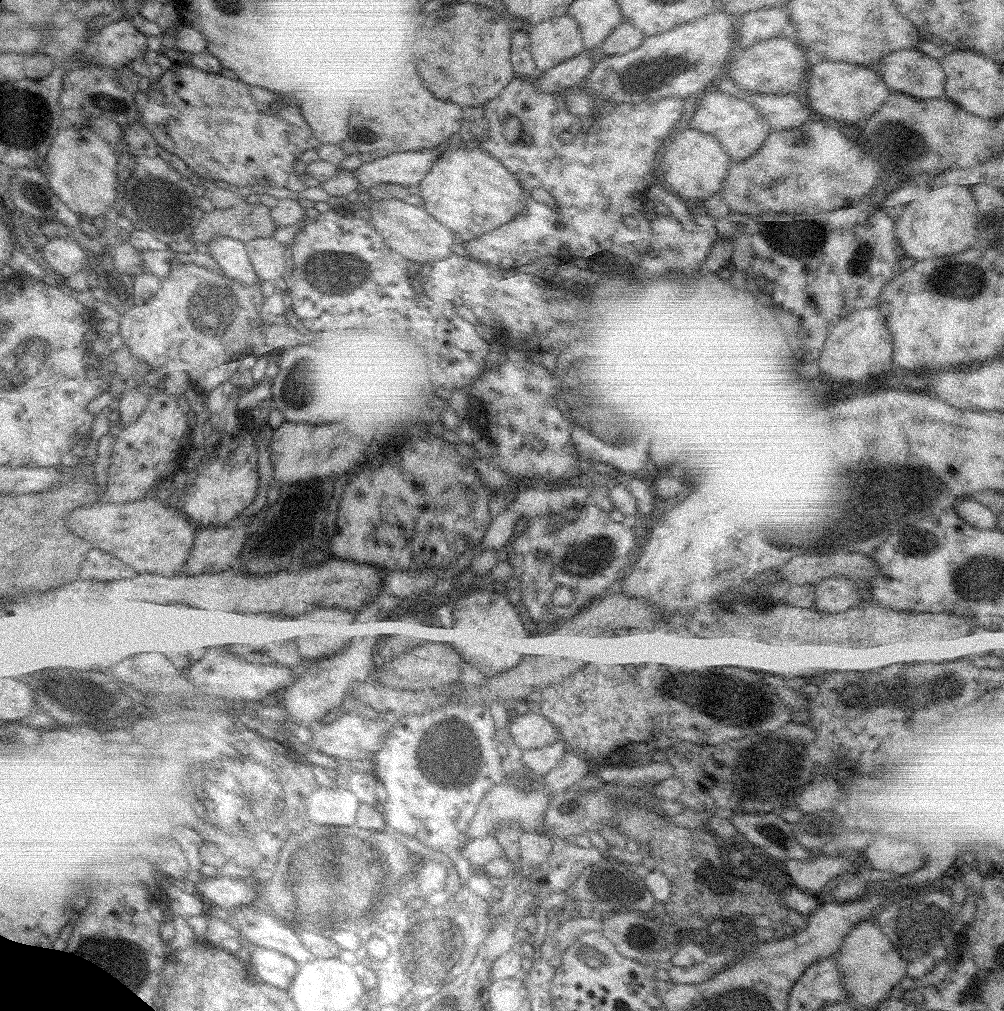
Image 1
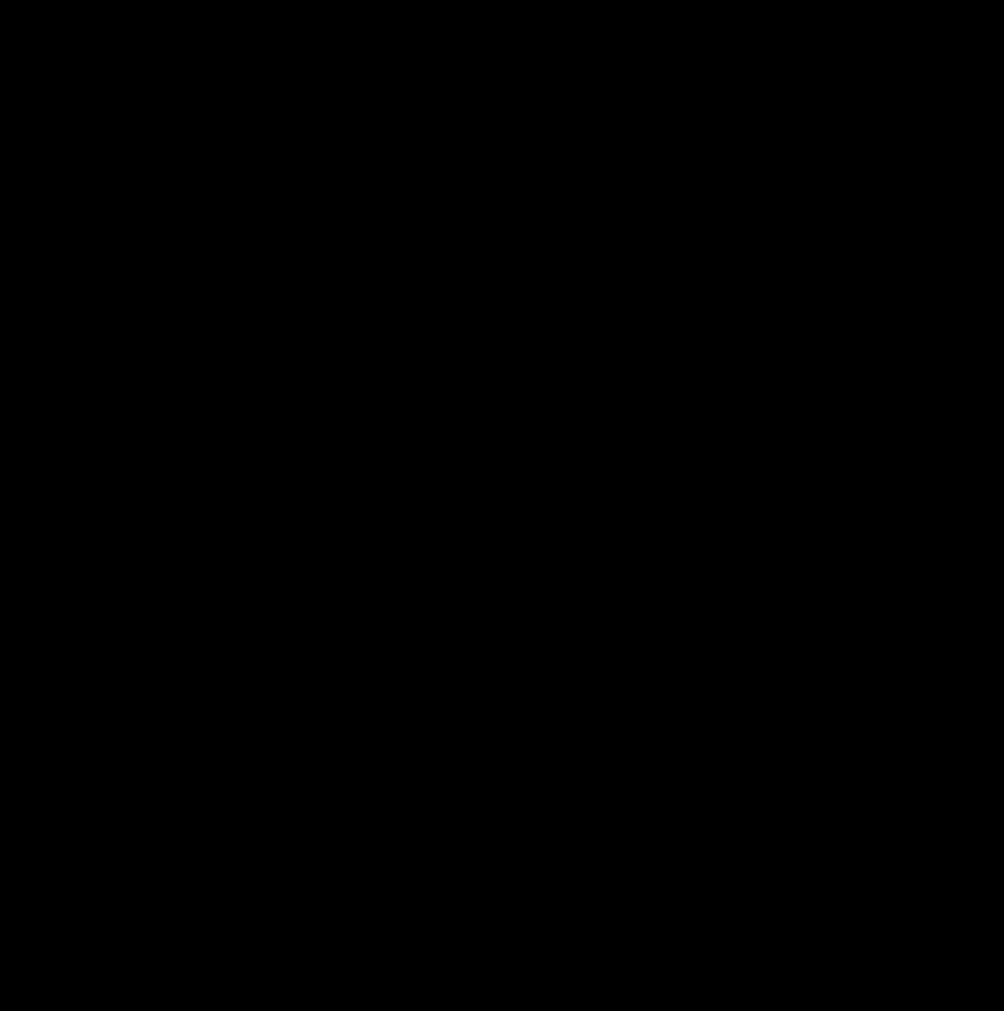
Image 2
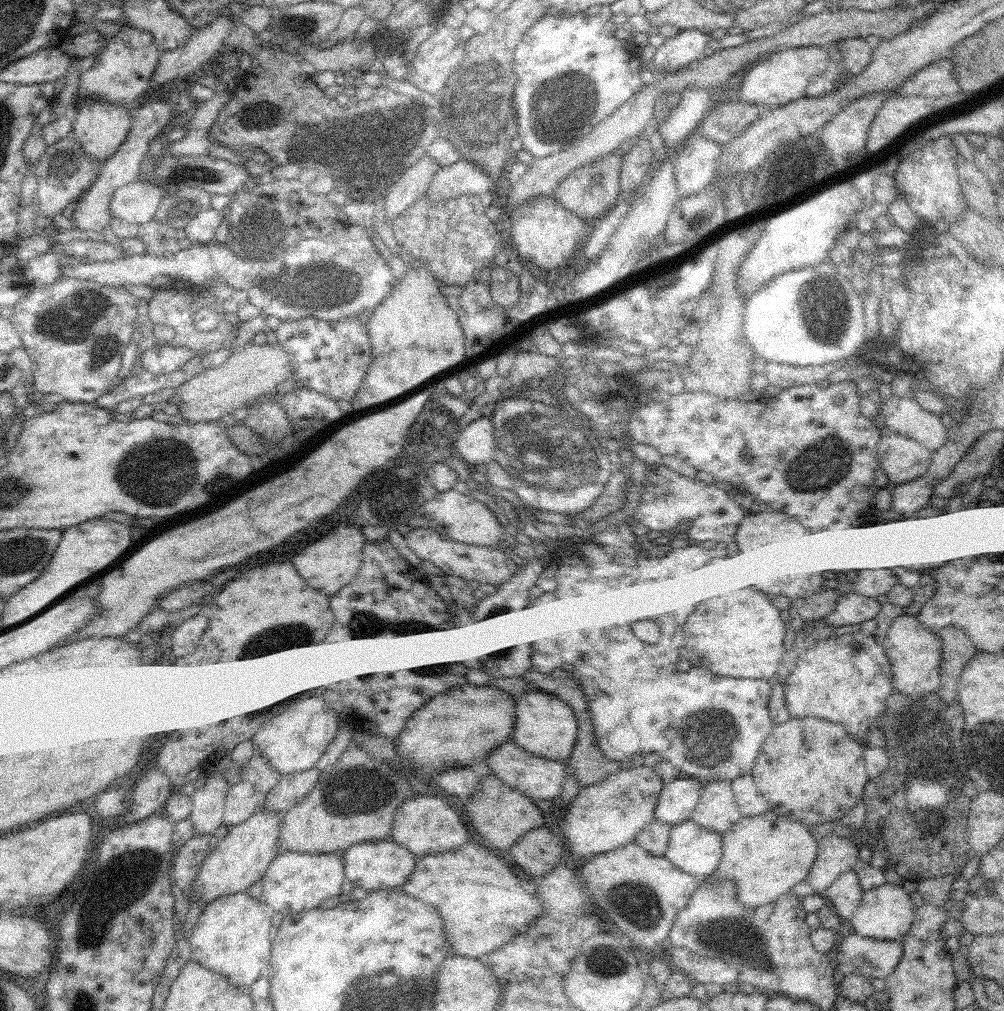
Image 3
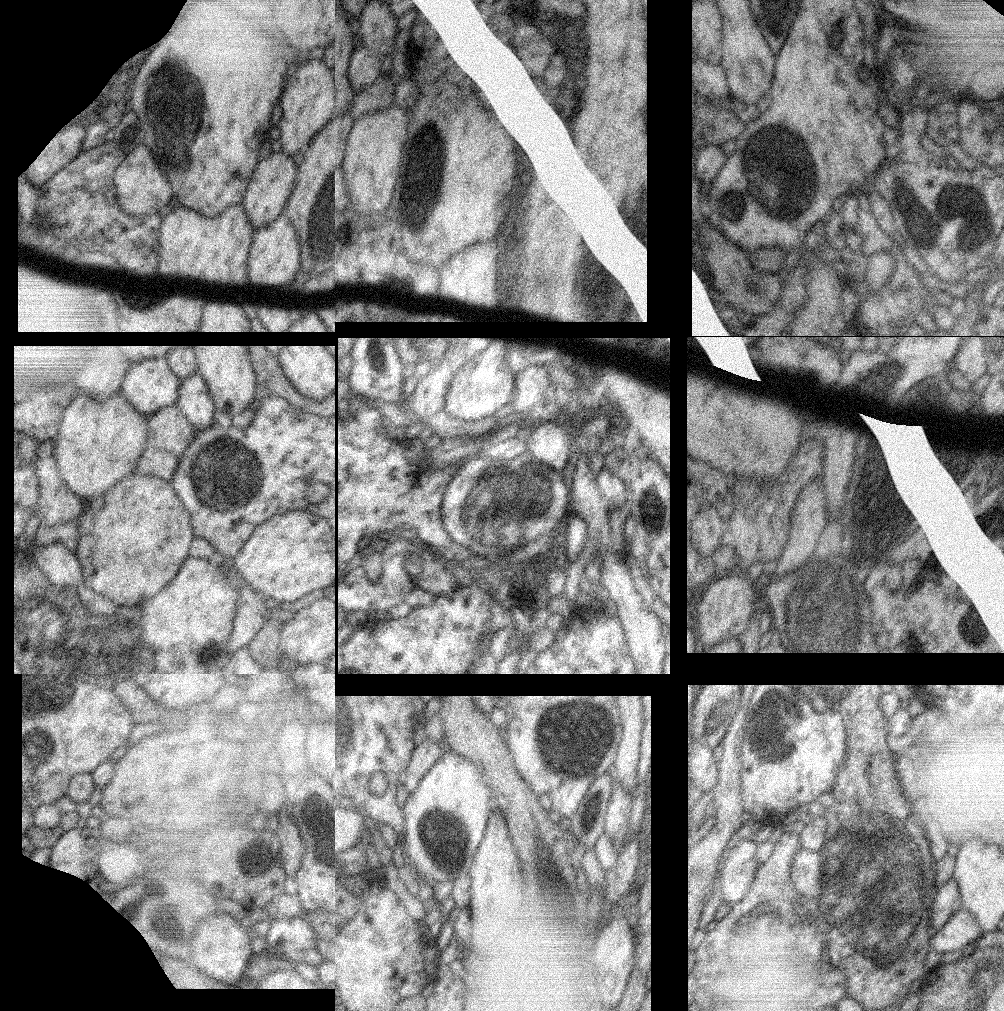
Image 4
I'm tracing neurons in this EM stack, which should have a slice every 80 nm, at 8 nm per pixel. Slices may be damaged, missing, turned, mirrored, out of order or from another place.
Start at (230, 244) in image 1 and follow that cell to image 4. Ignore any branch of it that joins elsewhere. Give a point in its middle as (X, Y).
(335, 828)

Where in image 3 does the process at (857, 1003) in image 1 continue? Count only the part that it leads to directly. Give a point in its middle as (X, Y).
(101, 128)

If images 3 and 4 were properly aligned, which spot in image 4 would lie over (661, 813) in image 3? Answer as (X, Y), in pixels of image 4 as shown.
(198, 385)

